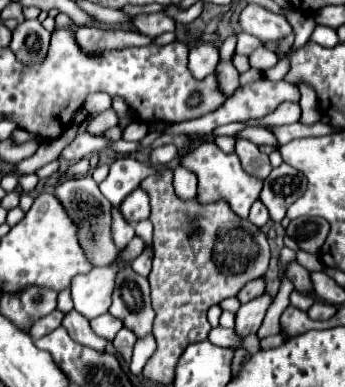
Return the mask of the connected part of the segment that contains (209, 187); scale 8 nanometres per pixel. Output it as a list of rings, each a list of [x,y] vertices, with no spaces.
[[[203,140],[199,142],[199,146],[195,150],[189,152],[189,156],[183,156],[179,160],[179,166],[191,170],[197,180],[197,200],[201,204],[209,204],[209,202],[217,202],[217,200],[225,200],[229,204],[229,208],[239,216],[239,218],[247,218],[251,204],[259,198],[261,192],[261,184],[263,180],[257,176],[251,176],[243,170],[241,160],[237,154],[225,154],[215,142],[211,140]]]

